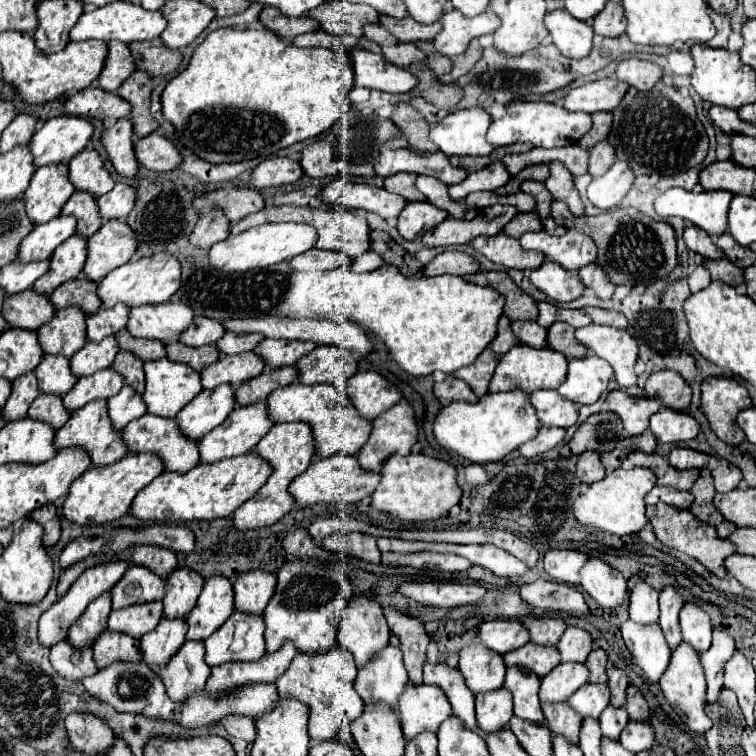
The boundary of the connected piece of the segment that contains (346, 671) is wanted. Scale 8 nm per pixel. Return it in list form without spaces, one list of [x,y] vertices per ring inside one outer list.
[[[335,645],[329,653],[321,655],[303,655],[297,653],[291,661],[289,669],[277,679],[279,697],[293,697],[309,707],[309,737],[319,741],[329,741],[337,737],[339,729],[363,713],[361,697],[353,687],[357,677],[357,667],[353,665],[353,657],[347,649]]]

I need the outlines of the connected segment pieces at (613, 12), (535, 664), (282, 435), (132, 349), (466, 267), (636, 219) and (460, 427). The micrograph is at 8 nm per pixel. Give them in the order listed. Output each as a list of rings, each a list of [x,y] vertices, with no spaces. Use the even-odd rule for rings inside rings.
[[[609,1],[605,9],[591,21],[591,25],[595,35],[601,35],[601,37],[619,37],[621,33],[625,33],[627,21],[625,21],[621,3]]]
[[[527,643],[515,651],[509,651],[503,655],[503,659],[507,667],[521,667],[537,677],[545,677],[561,661],[555,647],[541,647],[537,643]]]
[[[277,423],[271,427],[271,431],[259,441],[255,447],[255,455],[259,455],[263,461],[267,461],[273,469],[267,483],[259,489],[255,497],[245,501],[235,513],[233,513],[233,527],[235,529],[261,529],[277,523],[293,509],[293,497],[289,495],[287,487],[289,483],[305,471],[305,467],[311,463],[315,455],[315,443],[313,435],[307,423]]]
[[[121,329],[121,333],[115,335],[119,349],[121,351],[129,351],[135,357],[139,357],[143,363],[147,361],[157,361],[165,357],[165,345],[161,341],[151,341],[151,339],[137,339],[131,337],[125,329]]]
[[[445,251],[441,255],[437,255],[433,261],[429,261],[423,267],[423,275],[425,277],[435,277],[435,275],[469,275],[475,273],[479,269],[479,261],[473,259],[467,253],[459,253],[459,251]]]
[[[559,201],[551,203],[551,217],[557,225],[567,229],[587,229],[587,235],[593,237],[597,245],[597,259],[595,263],[605,269],[605,275],[613,285],[647,285],[659,279],[669,277],[669,273],[677,267],[677,253],[675,253],[675,231],[665,221],[655,221],[641,211],[627,207],[627,209],[611,209],[597,217],[573,217],[567,207]],[[651,271],[651,279],[649,279]]]
[[[521,391],[485,395],[477,403],[455,401],[437,413],[433,423],[433,435],[439,447],[471,463],[501,461],[507,453],[515,451],[525,441],[533,439],[537,431],[539,421],[535,417],[535,409],[529,403],[529,395]]]

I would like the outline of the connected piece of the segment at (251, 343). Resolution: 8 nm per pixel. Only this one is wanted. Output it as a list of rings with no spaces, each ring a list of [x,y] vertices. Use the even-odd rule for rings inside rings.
[[[225,333],[221,341],[217,341],[217,349],[221,355],[237,355],[245,351],[253,351],[255,345],[261,341],[261,333],[247,333],[247,335],[237,335],[237,333]]]

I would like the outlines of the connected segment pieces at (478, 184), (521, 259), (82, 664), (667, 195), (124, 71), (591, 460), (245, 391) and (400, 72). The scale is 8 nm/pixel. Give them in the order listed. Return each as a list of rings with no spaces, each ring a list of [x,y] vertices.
[[[493,161],[485,169],[469,173],[465,181],[449,187],[449,197],[453,197],[453,201],[463,201],[473,191],[495,191],[503,187],[507,181],[509,181],[509,173],[505,171],[503,163]]]
[[[503,233],[495,237],[477,237],[471,241],[473,249],[485,255],[489,261],[503,265],[505,269],[537,269],[543,263],[543,255],[539,251],[525,251],[521,249],[519,241],[507,237]]]
[[[61,641],[51,647],[51,665],[69,681],[81,681],[97,673],[91,649],[73,649],[69,641]]]
[[[669,189],[655,199],[659,217],[681,217],[701,227],[709,235],[721,235],[727,227],[727,209],[733,193],[729,191],[701,191],[691,193],[685,189]]]
[[[111,41],[107,43],[107,59],[99,75],[99,87],[105,91],[117,91],[119,85],[133,73],[133,57],[125,43]]]
[[[595,451],[581,453],[577,459],[577,473],[575,475],[579,479],[585,479],[587,483],[593,483],[593,481],[605,477],[605,469],[599,461],[599,453],[595,453]]]
[[[281,367],[281,369],[275,369],[275,371],[263,371],[261,375],[241,383],[235,389],[235,403],[241,405],[241,407],[261,403],[275,389],[287,387],[293,381],[297,381],[297,369],[295,367]]]
[[[351,49],[351,63],[355,71],[355,87],[377,89],[385,93],[409,93],[415,89],[417,79],[407,69],[387,63],[381,55]]]

